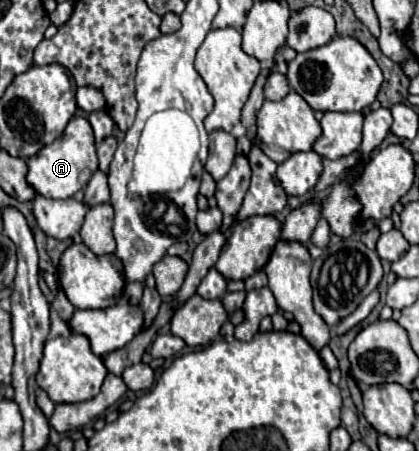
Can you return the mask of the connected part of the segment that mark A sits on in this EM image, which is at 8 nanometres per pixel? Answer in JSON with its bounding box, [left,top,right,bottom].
[26,117,98,199]

